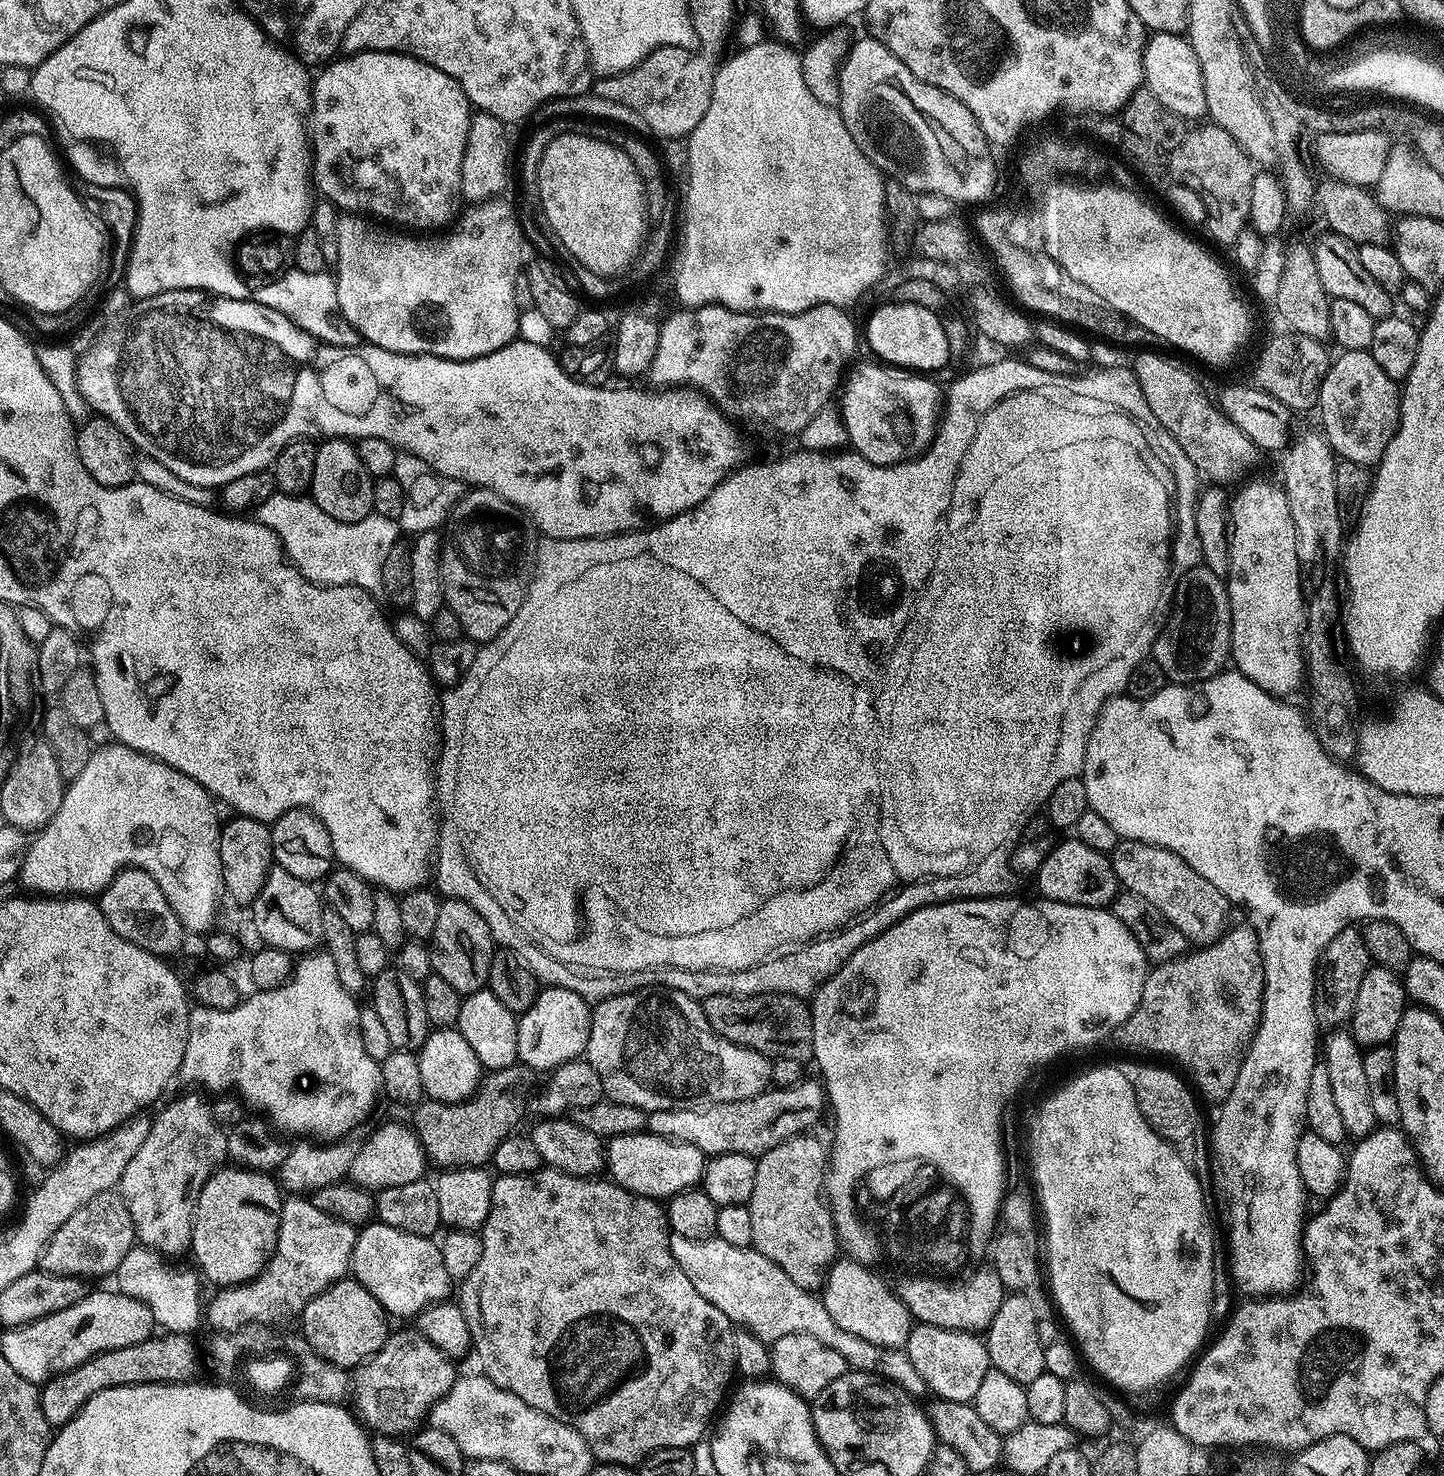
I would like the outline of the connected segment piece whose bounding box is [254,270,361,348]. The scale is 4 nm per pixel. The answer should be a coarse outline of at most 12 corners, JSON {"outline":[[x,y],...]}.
{"outline":[[289,270],[254,299],[335,348],[359,334],[340,315],[327,271]]}

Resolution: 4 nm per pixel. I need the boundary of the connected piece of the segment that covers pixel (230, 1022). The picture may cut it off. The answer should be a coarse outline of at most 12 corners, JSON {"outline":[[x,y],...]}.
{"outline":[[331,954],[189,1011],[179,1079],[335,1142],[381,1099]]}

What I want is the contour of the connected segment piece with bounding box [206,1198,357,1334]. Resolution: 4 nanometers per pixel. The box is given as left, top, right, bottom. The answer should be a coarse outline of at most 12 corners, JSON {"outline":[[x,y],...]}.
{"outline":[[308,1198],[280,1206],[276,1251],[220,1288],[220,1334],[280,1326],[345,1279],[357,1229]]}

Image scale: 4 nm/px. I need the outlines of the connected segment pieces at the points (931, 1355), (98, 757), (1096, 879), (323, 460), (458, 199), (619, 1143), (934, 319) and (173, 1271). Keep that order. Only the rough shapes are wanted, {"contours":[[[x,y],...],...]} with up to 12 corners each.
{"contours":[[[916,1324],[906,1345],[933,1397],[972,1404],[989,1370],[975,1332]],[[99,745],[18,877],[92,898],[124,868],[189,933],[225,895],[194,778]],[[1075,838],[1057,843],[1034,883],[1045,900],[1108,908],[1111,859]],[[356,444],[316,450],[310,500],[338,522],[373,515],[374,477]],[[403,52],[317,72],[315,191],[420,234],[462,211],[474,115]],[[645,1130],[611,1137],[607,1175],[664,1202],[703,1181],[698,1146]],[[886,302],[868,320],[873,357],[936,374],[950,364],[943,319]],[[134,1246],[115,1287],[151,1310],[157,1329],[195,1333],[201,1277]]]}

